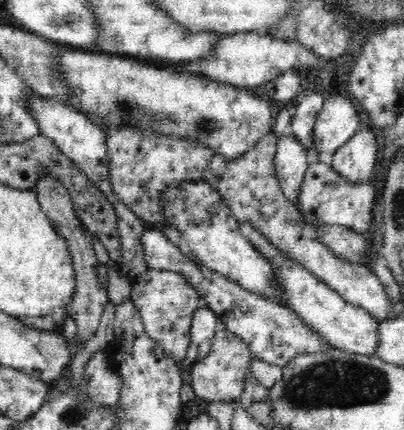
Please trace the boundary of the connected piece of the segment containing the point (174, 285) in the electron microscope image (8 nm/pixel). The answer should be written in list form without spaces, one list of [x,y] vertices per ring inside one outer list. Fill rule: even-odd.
[[[147,269],[132,280],[133,304],[143,320],[147,336],[156,342],[170,360],[188,365],[188,350],[191,344],[190,330],[194,312],[199,310],[199,295],[182,275],[166,270]]]

